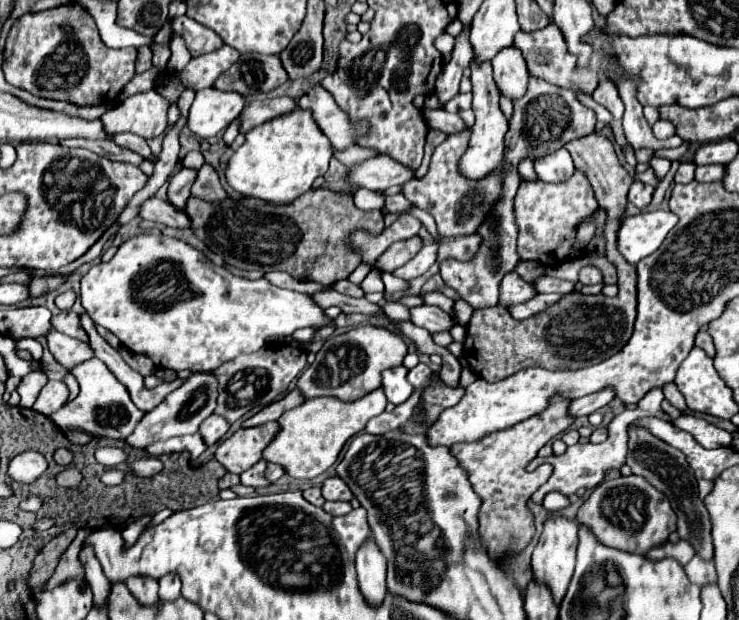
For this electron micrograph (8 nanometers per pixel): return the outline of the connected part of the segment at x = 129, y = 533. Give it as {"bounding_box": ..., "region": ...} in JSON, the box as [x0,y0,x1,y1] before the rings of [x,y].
{"bounding_box":[122,516,152,550],"region":[[[144,516],[142,520],[138,520],[138,522],[134,522],[132,526],[126,526],[124,530],[122,530],[122,538],[124,538],[124,550],[128,550],[138,538],[140,538],[140,534],[142,534],[142,528],[150,522],[150,518],[152,516]]]}

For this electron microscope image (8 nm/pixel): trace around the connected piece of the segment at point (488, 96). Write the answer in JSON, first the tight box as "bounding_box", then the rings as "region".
{"bounding_box":[460,60,508,178],"region":[[[472,60],[470,80],[472,80],[472,94],[474,94],[472,110],[476,116],[476,124],[472,126],[472,140],[468,146],[468,154],[464,154],[460,160],[460,172],[470,178],[482,178],[488,172],[492,172],[496,166],[500,166],[504,160],[504,134],[508,130],[506,124],[508,120],[498,106],[498,88],[492,78],[492,64],[490,62],[480,64],[478,60]]]}

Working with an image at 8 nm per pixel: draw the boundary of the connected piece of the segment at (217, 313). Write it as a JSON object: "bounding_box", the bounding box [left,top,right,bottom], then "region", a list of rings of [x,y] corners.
{"bounding_box":[80,234,334,372],"region":[[[140,234],[128,238],[108,264],[100,262],[90,268],[82,278],[80,298],[86,314],[96,324],[116,334],[128,350],[148,354],[158,368],[170,368],[176,372],[186,368],[192,372],[214,370],[240,354],[260,350],[272,336],[288,336],[298,328],[334,326],[334,320],[314,302],[312,296],[278,288],[266,278],[248,280],[234,276],[226,268],[212,264],[188,242],[164,234]]]}

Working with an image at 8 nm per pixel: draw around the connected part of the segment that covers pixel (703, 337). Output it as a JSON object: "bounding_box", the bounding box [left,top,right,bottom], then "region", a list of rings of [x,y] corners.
{"bounding_box":[696,330,714,356],"region":[[[700,330],[700,332],[696,334],[696,346],[702,348],[708,356],[714,356],[714,342],[712,342],[712,336],[706,334],[704,330]]]}

